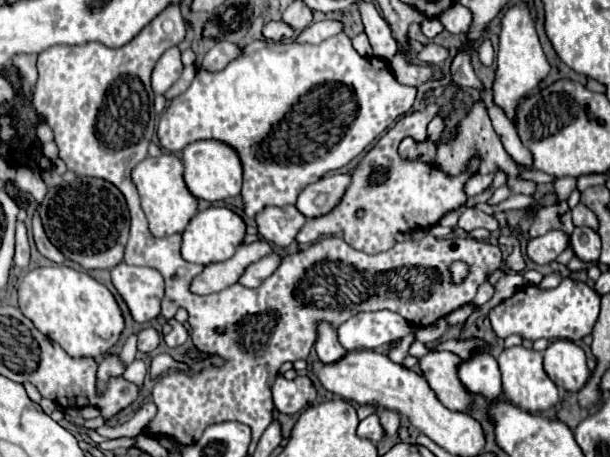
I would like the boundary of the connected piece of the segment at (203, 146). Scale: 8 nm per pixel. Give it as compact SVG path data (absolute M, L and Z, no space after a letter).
M195 141L183 149L185 183L193 197L205 201L223 201L241 193L241 161L237 153L221 141Z

